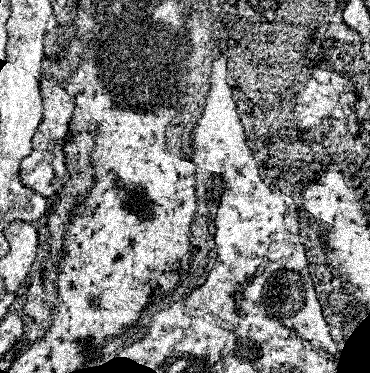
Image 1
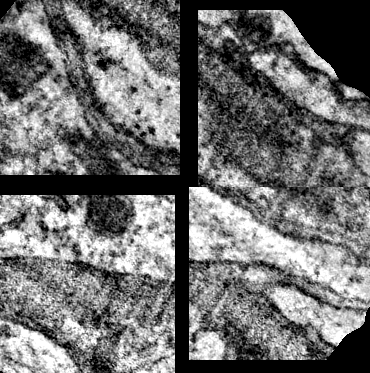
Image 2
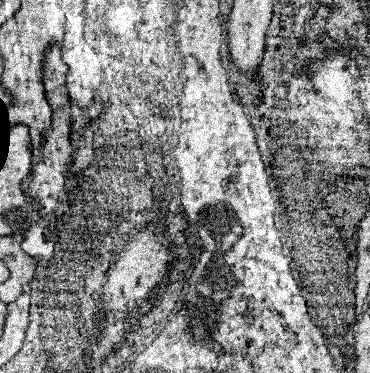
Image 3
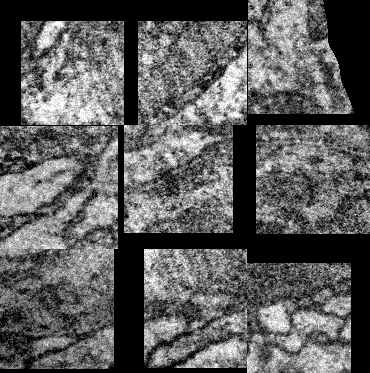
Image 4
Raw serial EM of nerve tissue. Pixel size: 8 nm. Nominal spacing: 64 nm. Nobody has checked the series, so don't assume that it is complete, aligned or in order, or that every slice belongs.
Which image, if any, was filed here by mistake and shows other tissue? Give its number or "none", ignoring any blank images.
none

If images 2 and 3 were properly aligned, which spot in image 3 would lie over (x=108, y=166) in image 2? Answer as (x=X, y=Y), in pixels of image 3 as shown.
(x=215, y=271)

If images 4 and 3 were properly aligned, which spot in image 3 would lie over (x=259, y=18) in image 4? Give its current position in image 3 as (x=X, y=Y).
(x=280, y=310)

